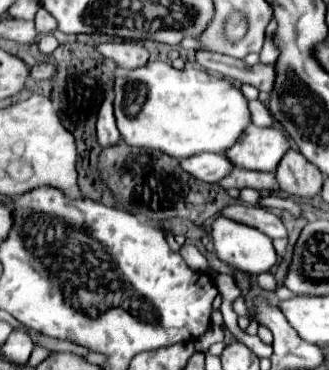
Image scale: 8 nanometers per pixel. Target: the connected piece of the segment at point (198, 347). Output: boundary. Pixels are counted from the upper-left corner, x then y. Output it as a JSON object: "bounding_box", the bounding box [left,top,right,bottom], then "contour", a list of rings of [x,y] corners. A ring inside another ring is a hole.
{"bounding_box":[195,325,223,353],"contour":[[[211,325],[199,339],[195,339],[195,351],[207,353],[207,349],[219,341],[223,341],[223,329],[221,325]]]}

